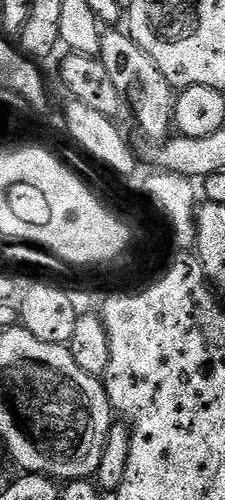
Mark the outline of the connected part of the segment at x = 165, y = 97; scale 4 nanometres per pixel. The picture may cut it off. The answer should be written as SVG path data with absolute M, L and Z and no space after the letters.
M104 29L100 33L99 59L110 73L110 81L119 89L121 96L132 106L132 115L140 131L148 139L163 141L169 138L174 127L177 92L158 73L158 65L139 47L124 29Z

